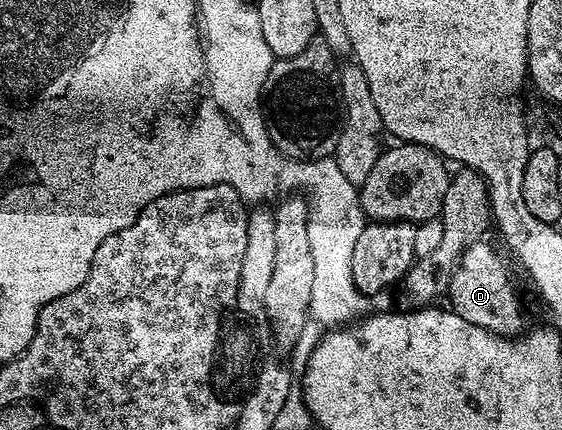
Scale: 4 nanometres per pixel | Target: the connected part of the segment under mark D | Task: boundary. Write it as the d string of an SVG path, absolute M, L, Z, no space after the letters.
M477 240L467 243L462 249L458 267L450 279L449 307L457 316L464 318L464 322L472 322L496 336L509 337L511 334L521 333L524 328L522 308L518 305L518 296L514 293L513 286L510 285L510 276L498 258L497 250L492 245Z

